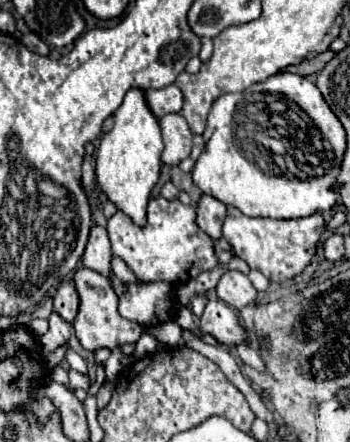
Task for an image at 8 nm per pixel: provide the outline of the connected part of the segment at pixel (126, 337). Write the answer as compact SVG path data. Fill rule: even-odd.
M78 267L74 271L74 285L80 297L80 307L78 307L78 315L74 319L74 329L76 329L76 337L80 339L82 347L88 351L96 351L100 347L108 347L114 349L118 345L124 343L136 343L140 339L142 333L142 325L124 319L118 313L118 295L114 293L110 279L104 277L98 271L92 271L88 267Z

